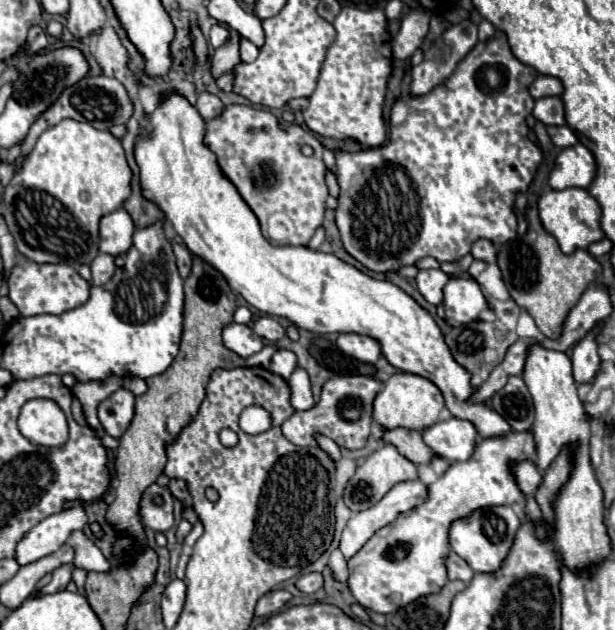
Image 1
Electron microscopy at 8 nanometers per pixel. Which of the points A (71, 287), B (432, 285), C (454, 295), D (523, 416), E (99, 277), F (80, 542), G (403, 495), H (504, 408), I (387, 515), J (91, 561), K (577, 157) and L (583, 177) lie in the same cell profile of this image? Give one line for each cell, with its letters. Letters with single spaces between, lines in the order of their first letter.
A
B
C
D H
E
F J
G I
K L

